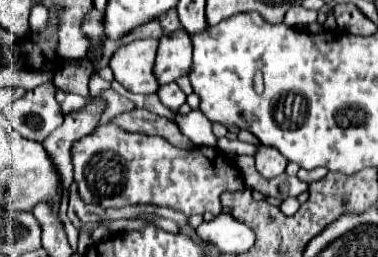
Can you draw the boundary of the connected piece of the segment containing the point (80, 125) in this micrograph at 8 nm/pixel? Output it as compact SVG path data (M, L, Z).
M91 98L87 108L83 112L69 114L65 122L43 140L43 148L47 150L51 162L55 162L55 168L59 170L59 184L61 192L69 188L73 182L73 166L71 166L71 146L85 134L91 134L97 126L99 114L103 110L103 102Z

